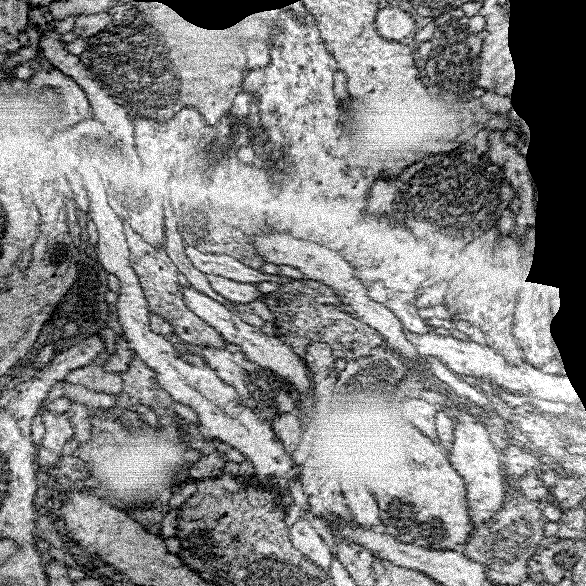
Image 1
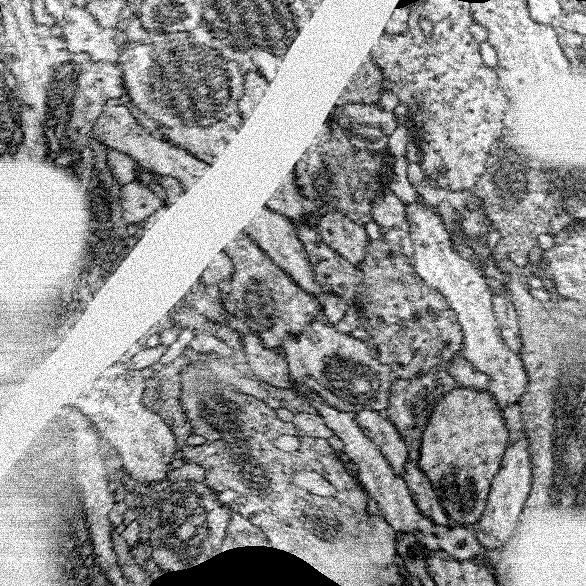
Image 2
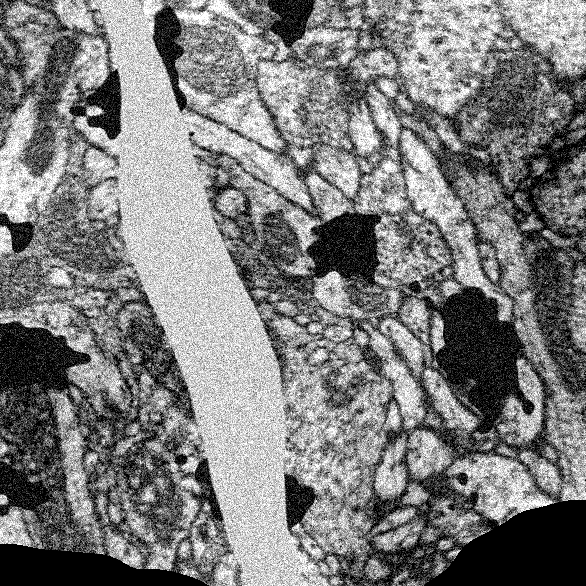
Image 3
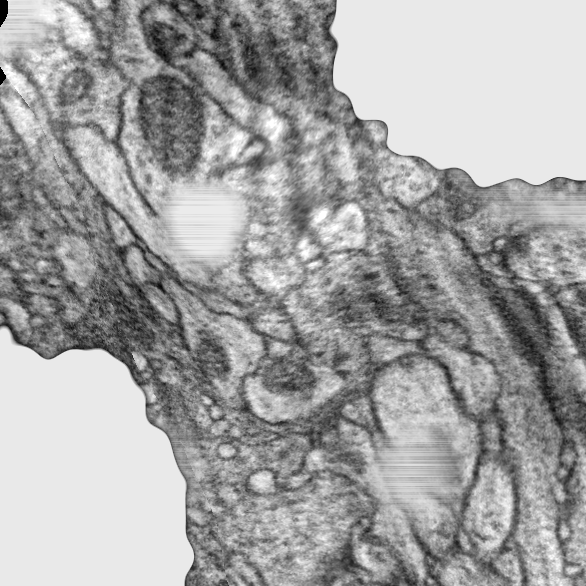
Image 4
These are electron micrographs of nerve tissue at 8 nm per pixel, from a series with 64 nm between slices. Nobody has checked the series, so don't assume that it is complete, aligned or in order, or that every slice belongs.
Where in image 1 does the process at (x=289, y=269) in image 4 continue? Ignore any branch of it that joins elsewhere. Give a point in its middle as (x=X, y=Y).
(x=234, y=292)

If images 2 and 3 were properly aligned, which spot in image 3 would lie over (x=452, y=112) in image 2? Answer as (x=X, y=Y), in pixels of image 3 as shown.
(x=432, y=20)

